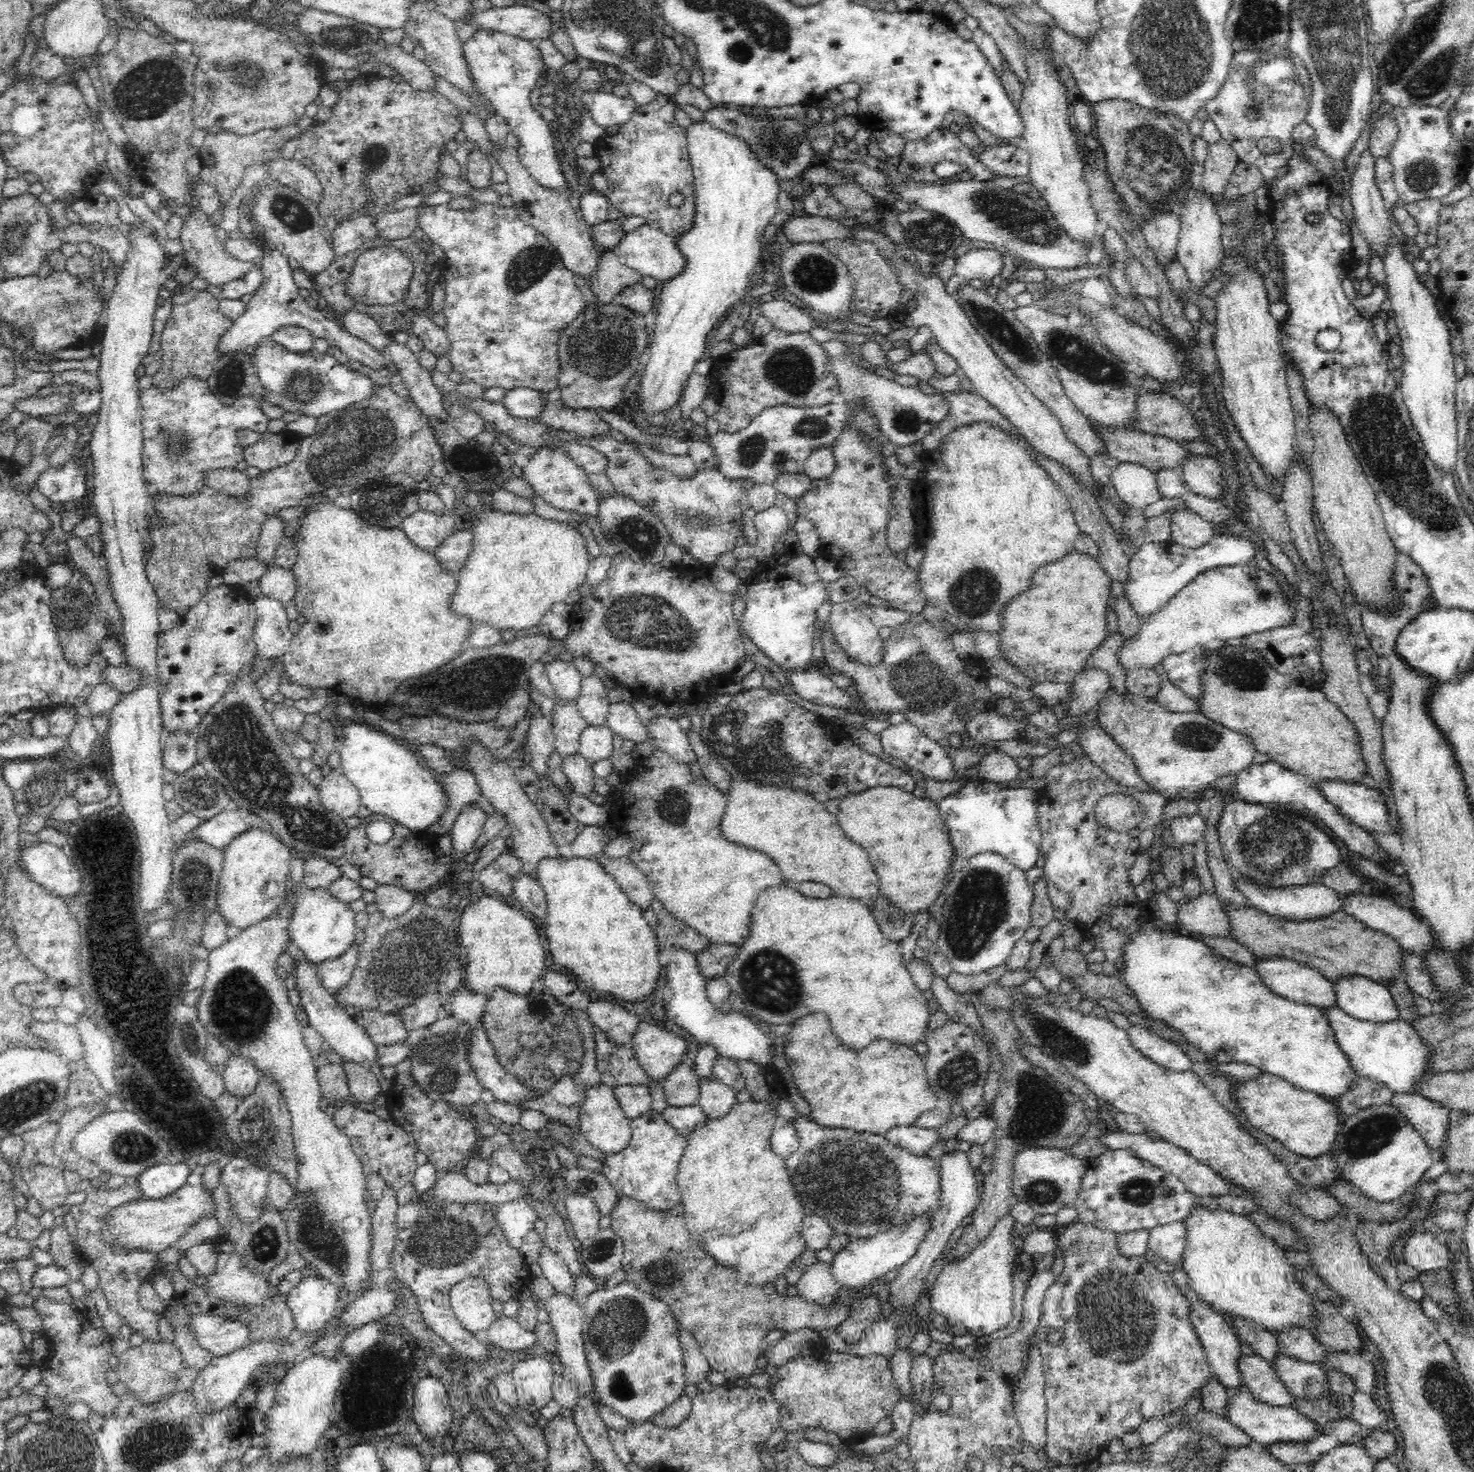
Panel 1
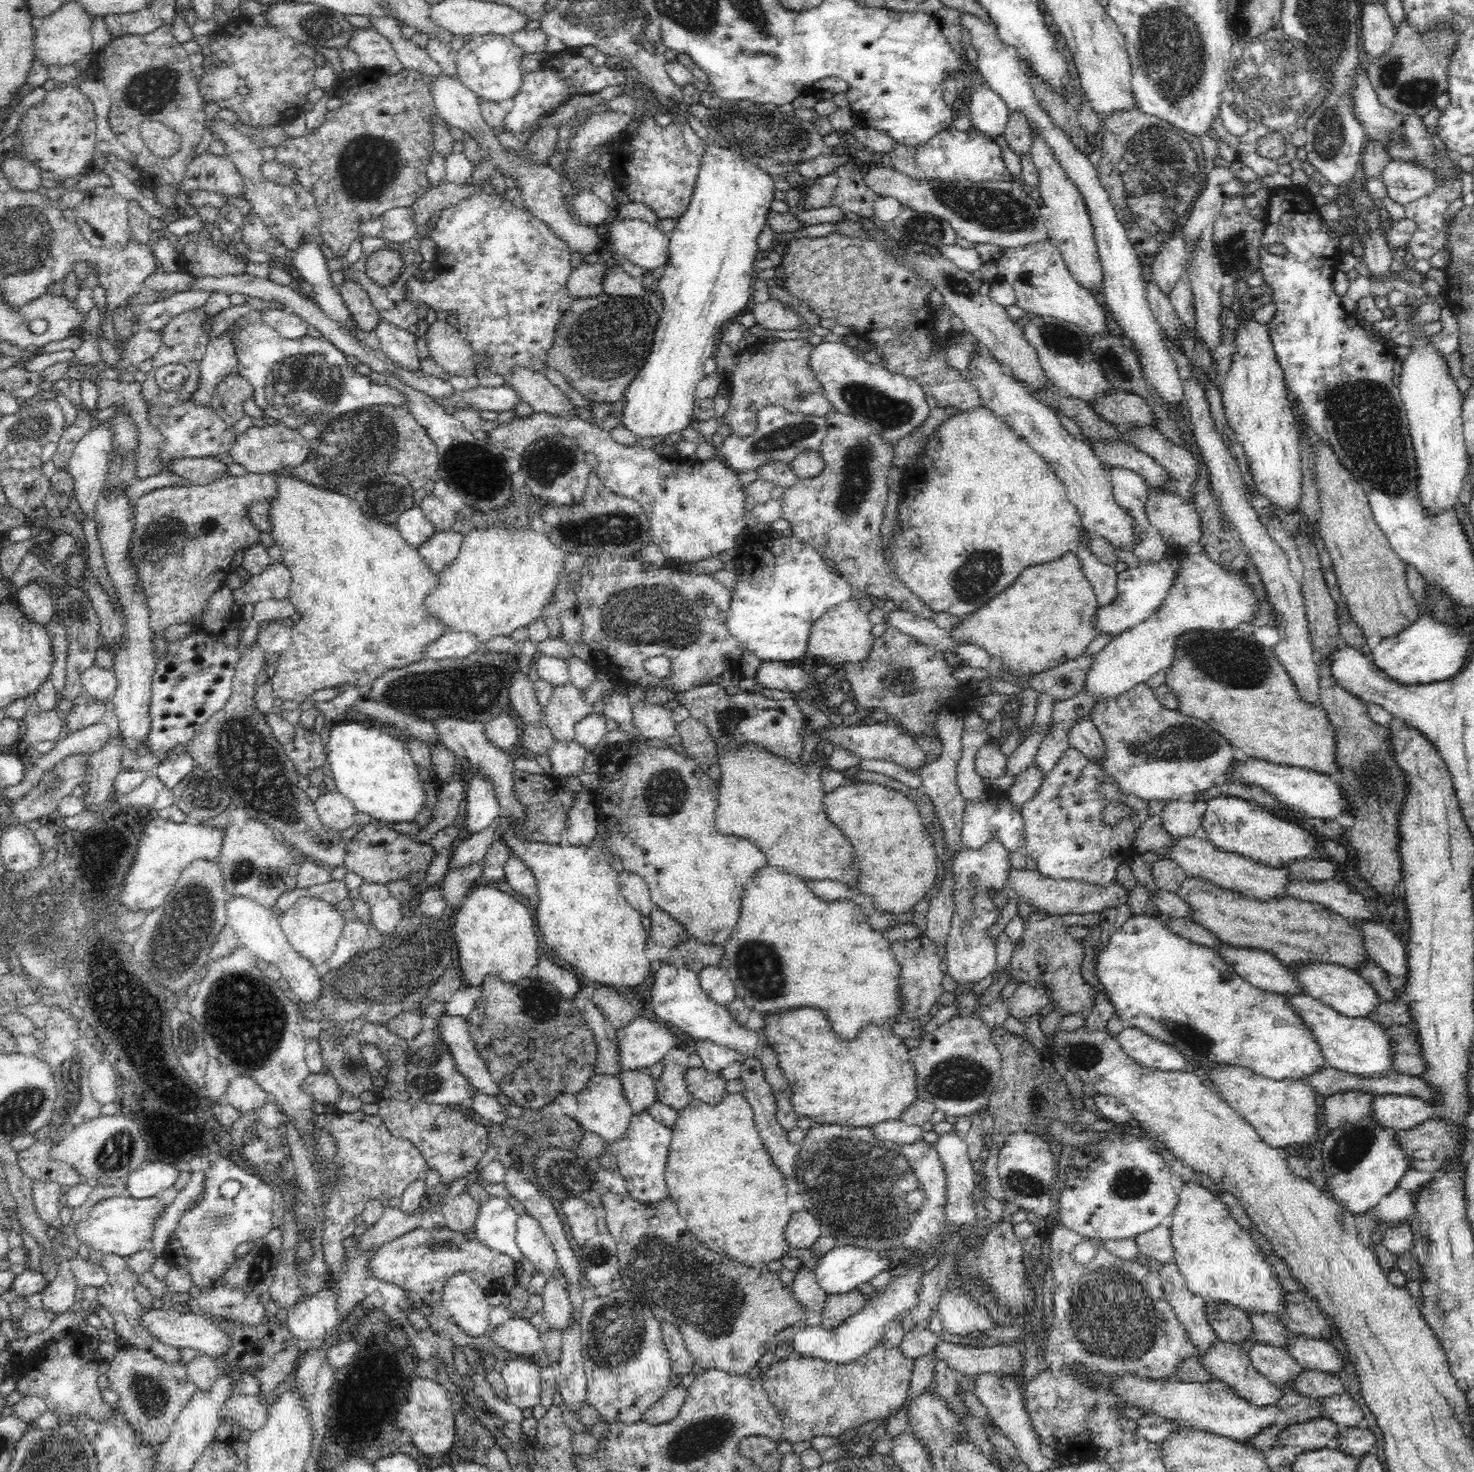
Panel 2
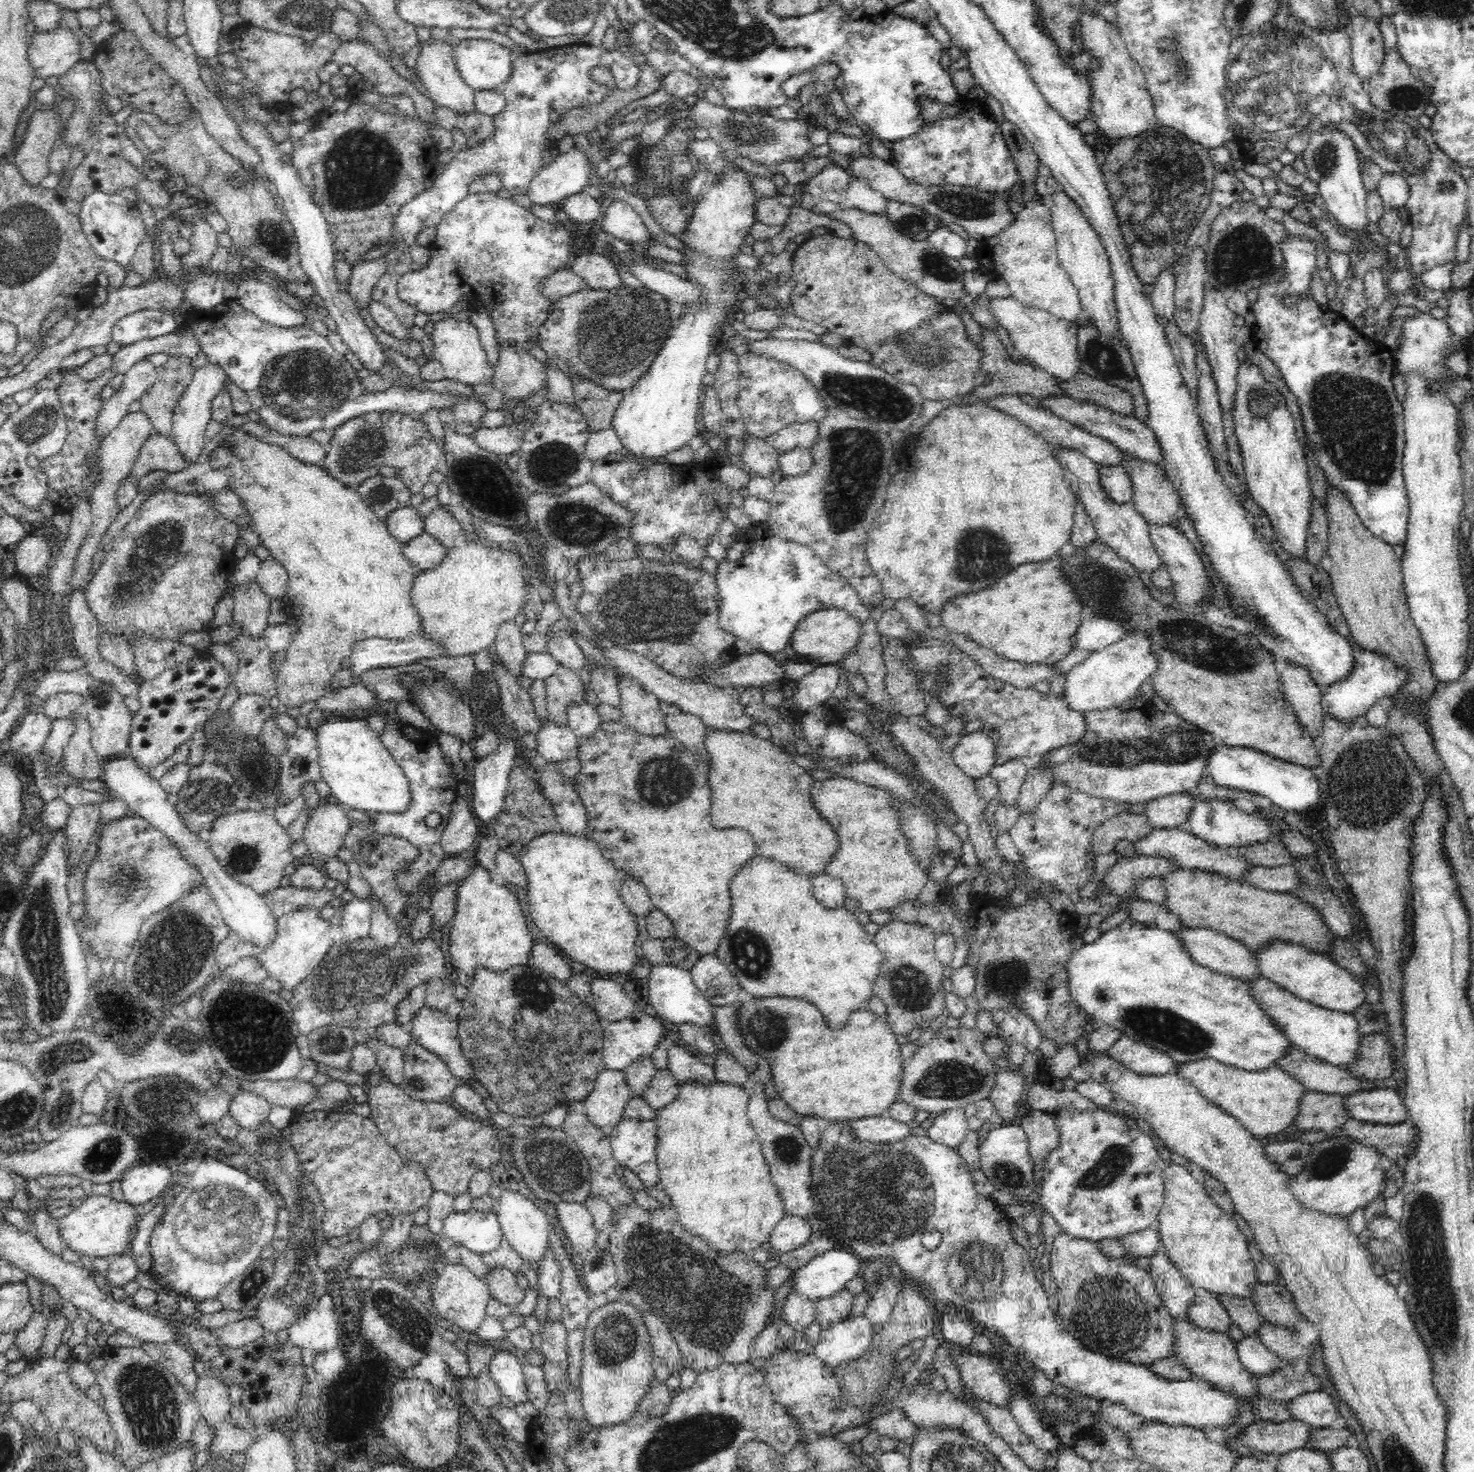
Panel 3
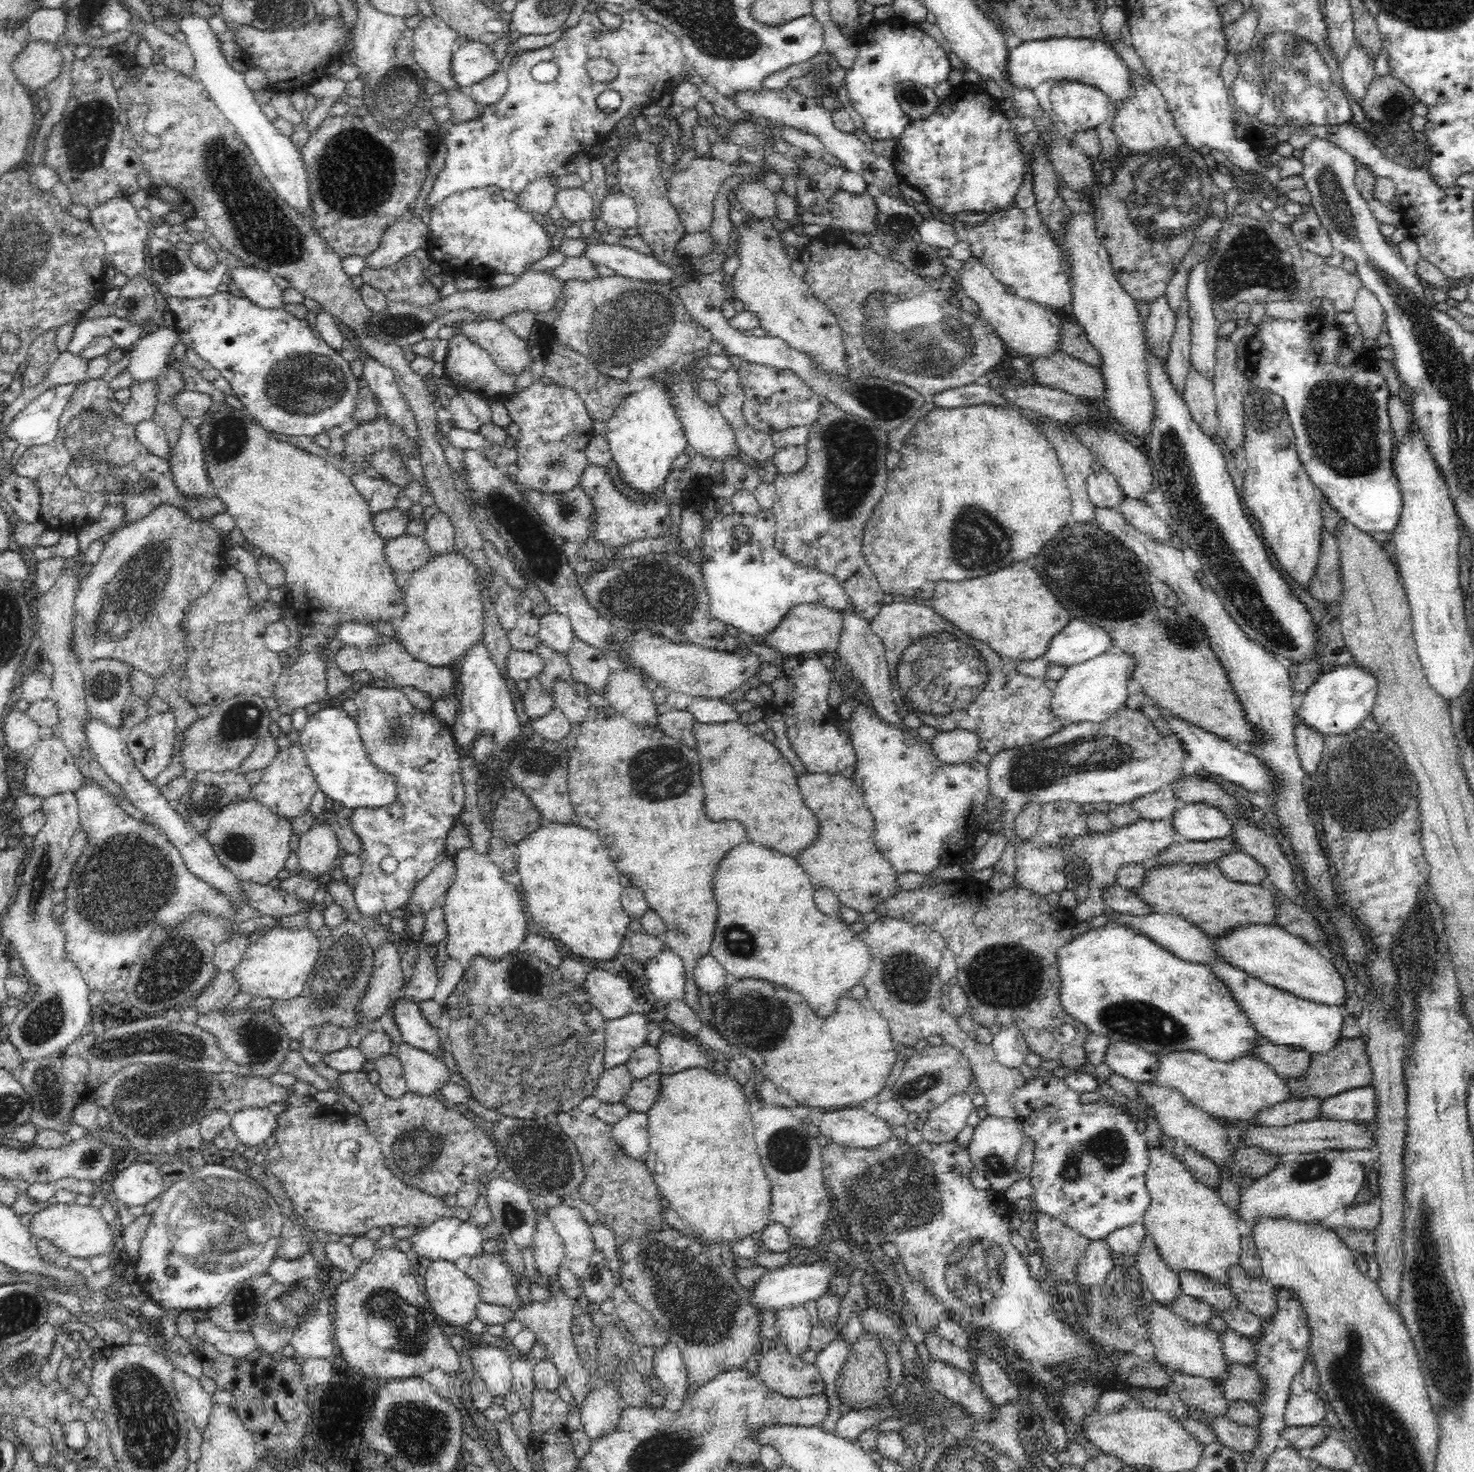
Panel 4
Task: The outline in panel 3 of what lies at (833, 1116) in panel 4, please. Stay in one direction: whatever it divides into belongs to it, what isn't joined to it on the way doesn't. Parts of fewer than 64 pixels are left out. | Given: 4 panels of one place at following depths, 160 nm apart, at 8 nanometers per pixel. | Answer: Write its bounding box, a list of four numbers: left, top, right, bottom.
[846,1115,911,1143]

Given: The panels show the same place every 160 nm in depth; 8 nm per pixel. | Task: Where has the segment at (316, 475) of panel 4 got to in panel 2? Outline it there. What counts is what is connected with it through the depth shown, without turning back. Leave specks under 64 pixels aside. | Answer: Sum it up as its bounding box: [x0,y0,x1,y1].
[270,477,451,703]

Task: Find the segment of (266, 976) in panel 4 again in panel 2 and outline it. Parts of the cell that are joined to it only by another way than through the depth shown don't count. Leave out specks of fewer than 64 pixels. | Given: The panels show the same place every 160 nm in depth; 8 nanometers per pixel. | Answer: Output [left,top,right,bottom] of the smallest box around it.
[280,895,345,968]

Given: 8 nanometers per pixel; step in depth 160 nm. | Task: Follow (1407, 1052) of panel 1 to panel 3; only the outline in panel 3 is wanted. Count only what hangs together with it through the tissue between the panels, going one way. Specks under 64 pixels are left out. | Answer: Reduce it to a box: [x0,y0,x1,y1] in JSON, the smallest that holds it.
[1246,977,1362,1067]

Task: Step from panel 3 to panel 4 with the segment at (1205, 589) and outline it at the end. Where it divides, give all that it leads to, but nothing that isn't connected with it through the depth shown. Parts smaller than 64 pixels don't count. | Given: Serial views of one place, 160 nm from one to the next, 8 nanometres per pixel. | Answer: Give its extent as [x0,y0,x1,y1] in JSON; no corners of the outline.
[1118,497,1172,544]

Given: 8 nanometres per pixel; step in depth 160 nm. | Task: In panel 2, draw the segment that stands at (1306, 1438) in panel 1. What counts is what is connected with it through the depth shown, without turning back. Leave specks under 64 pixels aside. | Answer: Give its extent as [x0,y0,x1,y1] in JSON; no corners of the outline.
[1115,1376,1282,1442]

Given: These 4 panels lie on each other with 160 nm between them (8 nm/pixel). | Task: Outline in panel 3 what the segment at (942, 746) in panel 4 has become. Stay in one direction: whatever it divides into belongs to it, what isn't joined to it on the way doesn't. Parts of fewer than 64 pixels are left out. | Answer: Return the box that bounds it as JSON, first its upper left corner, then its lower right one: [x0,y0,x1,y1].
[951,731,996,779]

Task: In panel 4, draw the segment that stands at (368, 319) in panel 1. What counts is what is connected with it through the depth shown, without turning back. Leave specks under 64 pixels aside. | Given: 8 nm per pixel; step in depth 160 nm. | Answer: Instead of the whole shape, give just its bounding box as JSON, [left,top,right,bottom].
[365,212,430,270]

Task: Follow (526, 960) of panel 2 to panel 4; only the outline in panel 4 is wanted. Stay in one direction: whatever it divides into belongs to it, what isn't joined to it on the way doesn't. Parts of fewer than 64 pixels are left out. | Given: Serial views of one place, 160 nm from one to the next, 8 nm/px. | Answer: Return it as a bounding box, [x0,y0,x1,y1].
[443,847,532,970]

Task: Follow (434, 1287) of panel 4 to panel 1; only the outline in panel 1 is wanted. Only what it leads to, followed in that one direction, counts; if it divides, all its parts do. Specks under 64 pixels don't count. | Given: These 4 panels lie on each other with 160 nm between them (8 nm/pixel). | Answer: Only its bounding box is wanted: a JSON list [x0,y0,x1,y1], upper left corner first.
[449,1278,496,1332]

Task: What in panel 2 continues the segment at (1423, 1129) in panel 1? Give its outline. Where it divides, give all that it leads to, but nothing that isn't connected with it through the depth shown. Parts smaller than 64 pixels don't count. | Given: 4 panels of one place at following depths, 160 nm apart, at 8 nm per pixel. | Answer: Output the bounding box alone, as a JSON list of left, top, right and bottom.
[1369,1094,1436,1131]

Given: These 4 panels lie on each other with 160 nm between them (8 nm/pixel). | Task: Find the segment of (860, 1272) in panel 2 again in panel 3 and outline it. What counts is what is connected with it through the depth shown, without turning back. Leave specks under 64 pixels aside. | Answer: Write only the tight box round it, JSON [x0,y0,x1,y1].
[791,1246,860,1301]

